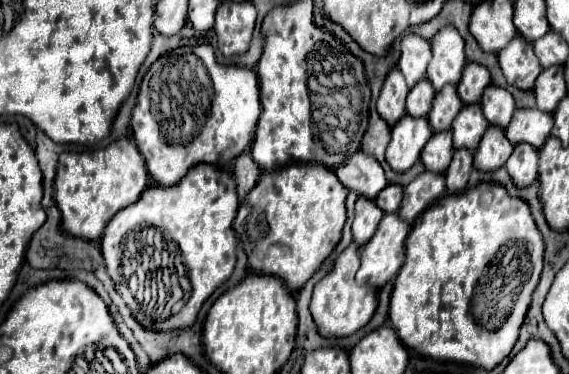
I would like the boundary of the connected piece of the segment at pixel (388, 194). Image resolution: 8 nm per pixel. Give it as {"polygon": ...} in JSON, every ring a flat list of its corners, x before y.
{"polygon":[[386,185,374,201,384,213,396,213,400,207,400,201,402,201,402,187,400,185]]}

